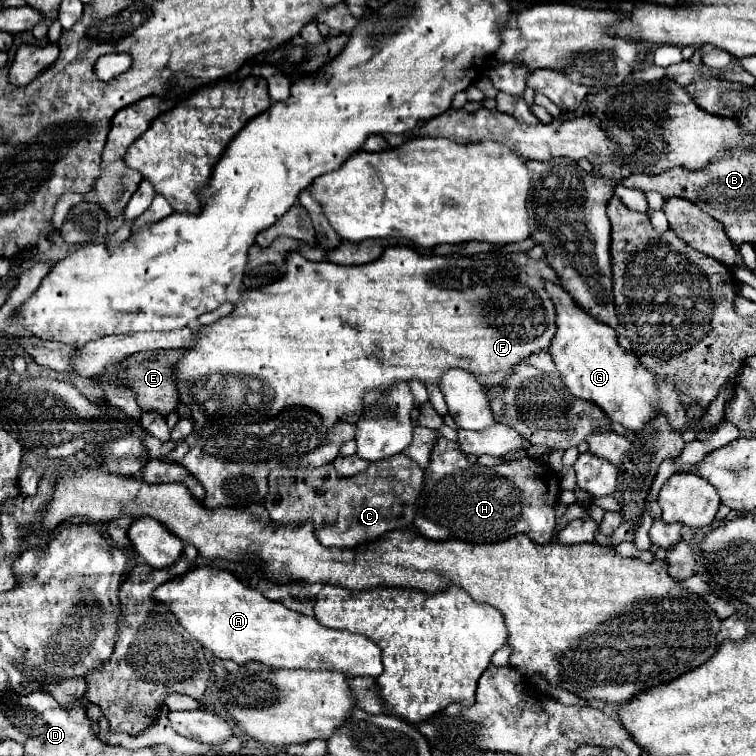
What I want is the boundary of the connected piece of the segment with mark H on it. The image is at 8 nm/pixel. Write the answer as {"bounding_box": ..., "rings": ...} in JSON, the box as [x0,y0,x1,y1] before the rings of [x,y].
{"bounding_box":[414,438,560,544],"rings":[[[438,438],[432,448],[430,464],[424,470],[424,484],[422,484],[422,494],[416,506],[416,518],[414,526],[418,532],[430,540],[448,540],[448,538],[460,538],[466,542],[500,542],[506,540],[508,536],[514,534],[526,534],[530,540],[536,544],[546,544],[552,540],[556,518],[554,518],[554,508],[560,496],[560,482],[556,474],[550,474],[546,478],[532,478],[528,474],[528,466],[522,466],[516,462],[504,462],[498,466],[482,466],[482,464],[472,464],[458,448],[456,442]]]}

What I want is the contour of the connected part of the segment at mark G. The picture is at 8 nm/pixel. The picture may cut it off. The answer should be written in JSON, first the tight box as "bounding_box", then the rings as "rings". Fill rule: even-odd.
{"bounding_box":[544,282,698,432],"rings":[[[544,282],[544,288],[554,302],[558,326],[548,350],[568,390],[576,398],[584,398],[598,404],[610,416],[610,420],[622,424],[632,432],[638,432],[642,424],[652,420],[656,410],[662,410],[668,416],[668,422],[674,424],[678,432],[686,432],[698,424],[696,420],[688,422],[686,410],[676,398],[674,384],[670,382],[654,384],[654,374],[650,374],[646,368],[640,366],[636,354],[624,350],[618,344],[614,328],[584,312],[582,306],[562,288],[562,284]]]}

